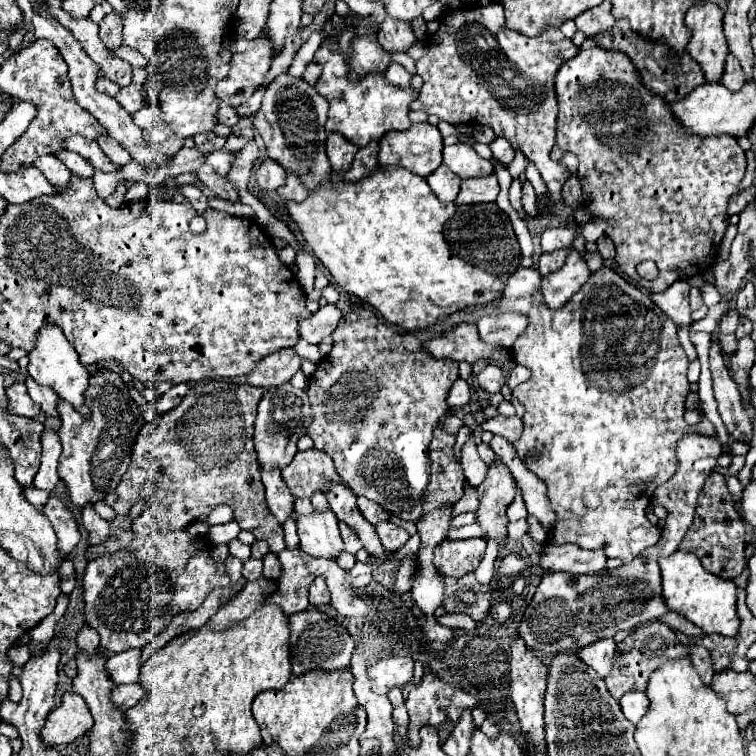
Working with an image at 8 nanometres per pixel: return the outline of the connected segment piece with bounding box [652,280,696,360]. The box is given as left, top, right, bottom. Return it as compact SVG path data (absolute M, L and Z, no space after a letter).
M678 280L668 290L652 294L652 300L658 302L660 308L678 324L678 340L680 340L682 348L686 350L688 358L694 360L696 348L688 338L690 322L692 322L690 308L688 308L688 292L690 292L690 286L686 284L686 280Z

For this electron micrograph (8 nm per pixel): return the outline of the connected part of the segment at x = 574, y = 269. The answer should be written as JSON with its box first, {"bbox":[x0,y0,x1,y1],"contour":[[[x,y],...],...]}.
{"bbox":[542,250,590,308],"contour":[[[570,250],[566,262],[562,268],[542,278],[542,294],[544,302],[550,308],[560,308],[570,300],[574,292],[582,288],[582,284],[588,280],[590,268],[586,264],[586,258],[582,252]]]}

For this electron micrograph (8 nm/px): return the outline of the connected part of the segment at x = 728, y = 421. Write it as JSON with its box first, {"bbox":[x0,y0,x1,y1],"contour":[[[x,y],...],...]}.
{"bbox":[710,338,752,442],"contour":[[[716,338],[712,340],[712,348],[710,348],[710,372],[714,380],[714,396],[718,402],[718,412],[726,430],[736,440],[750,442],[752,422],[742,408],[738,386],[732,380],[728,368],[724,366],[724,356],[722,356],[722,350],[718,350],[716,346]]]}

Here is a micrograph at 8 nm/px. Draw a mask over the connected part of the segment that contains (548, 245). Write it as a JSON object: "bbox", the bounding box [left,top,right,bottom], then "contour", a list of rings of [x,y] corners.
{"bbox":[541,227,577,252],"contour":[[[566,227],[548,228],[541,236],[542,252],[568,247],[572,244],[577,235],[577,229]]]}

